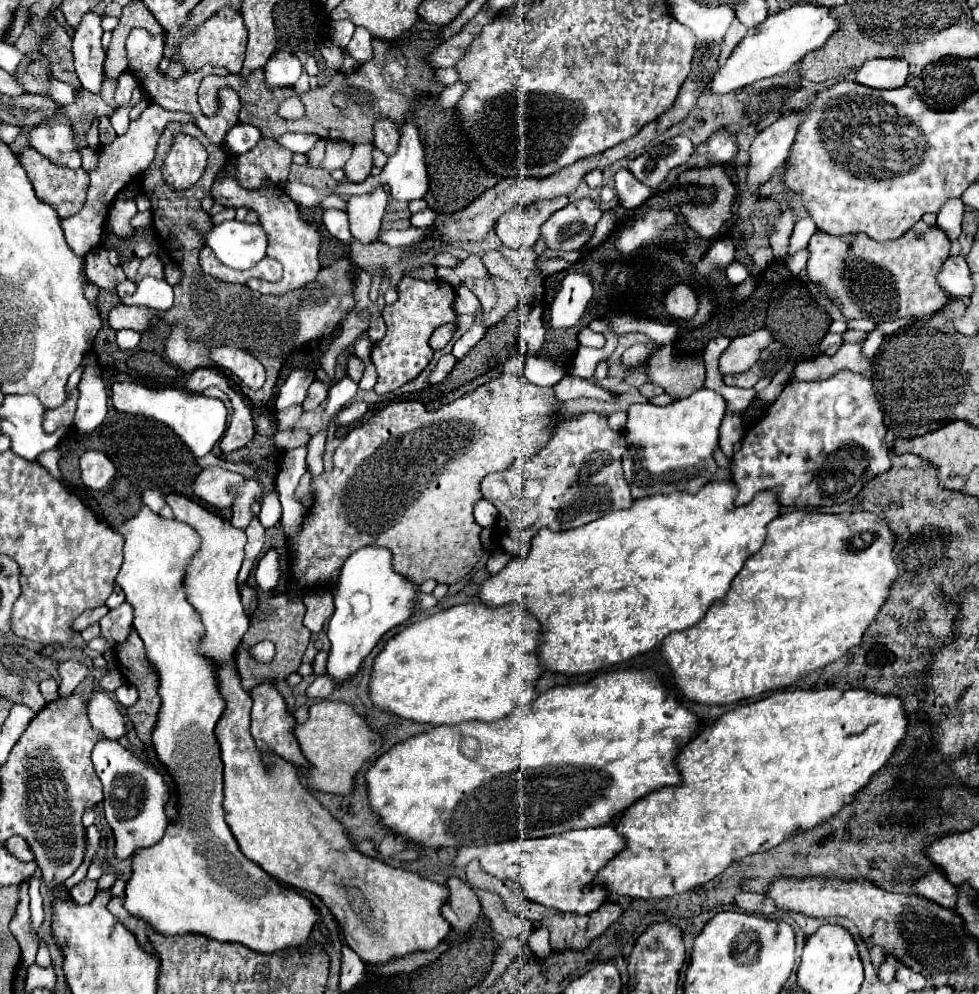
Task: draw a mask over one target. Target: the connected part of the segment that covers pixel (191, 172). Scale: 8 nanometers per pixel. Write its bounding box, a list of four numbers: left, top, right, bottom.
[162,133,207,189]

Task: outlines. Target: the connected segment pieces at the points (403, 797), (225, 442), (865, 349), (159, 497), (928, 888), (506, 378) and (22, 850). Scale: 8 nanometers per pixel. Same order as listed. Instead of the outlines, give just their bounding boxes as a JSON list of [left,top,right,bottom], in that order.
[[368,669,700,847],[220,417,254,453],[862,329,884,359],[144,489,166,513],[914,871,956,909],[290,357,560,589],[6,835,34,861]]

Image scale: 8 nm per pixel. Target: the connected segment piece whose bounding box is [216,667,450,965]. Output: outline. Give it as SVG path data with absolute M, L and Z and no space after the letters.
M222 667L220 675L220 691L226 697L226 711L216 725L216 737L220 741L224 761L224 809L226 823L232 829L240 851L274 879L318 895L332 911L334 919L340 923L348 947L356 951L366 965L388 963L394 957L410 955L414 951L430 951L440 941L444 941L450 925L440 915L440 907L448 899L448 889L420 877L414 871L390 867L378 859L360 853L350 841L344 825L334 819L332 813L300 783L300 775L294 765L280 761L274 755L270 757L270 763L264 763L262 751L256 747L250 735L252 699L242 689L240 677L232 667Z

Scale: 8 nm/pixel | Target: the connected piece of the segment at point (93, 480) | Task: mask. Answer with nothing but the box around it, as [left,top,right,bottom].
[79,451,116,489]

